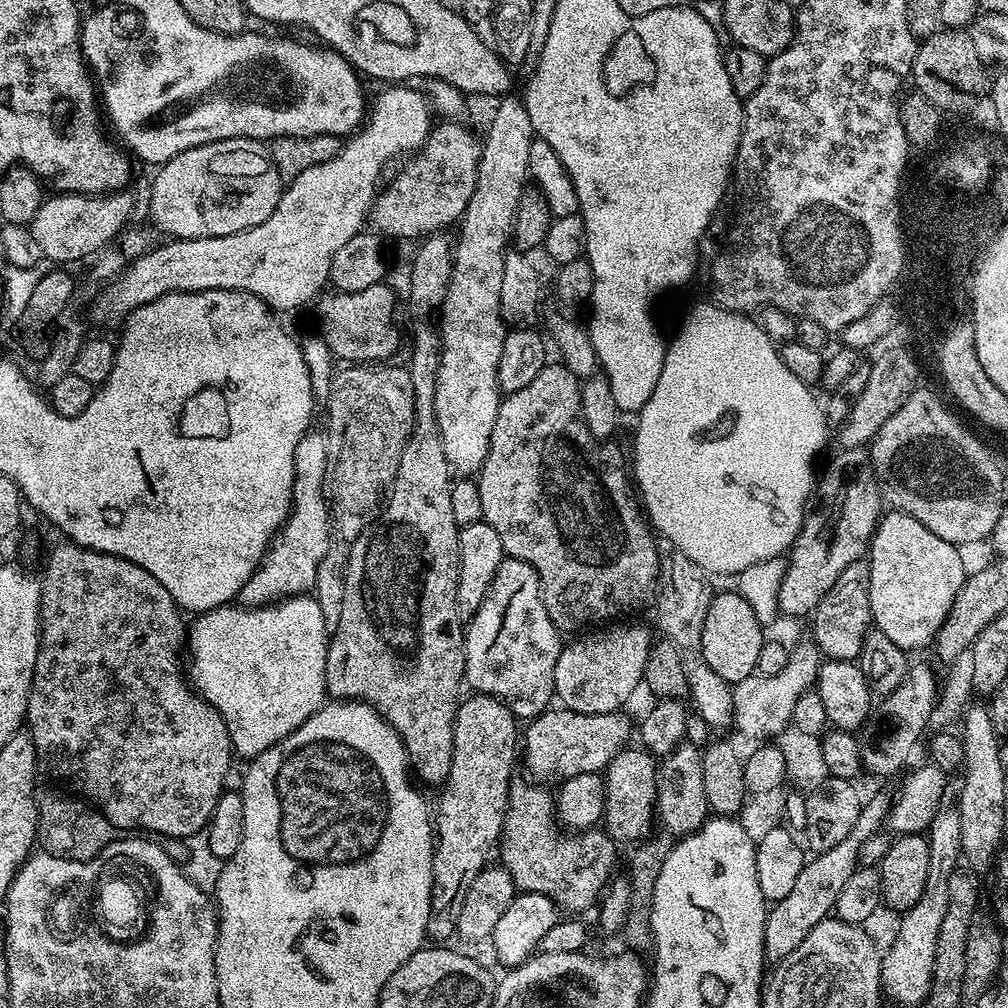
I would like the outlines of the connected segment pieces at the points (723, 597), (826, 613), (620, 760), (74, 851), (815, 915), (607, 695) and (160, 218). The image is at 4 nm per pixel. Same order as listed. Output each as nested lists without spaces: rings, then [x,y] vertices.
[[[737,590],[717,591],[713,595],[710,606],[706,610],[706,622],[702,626],[702,654],[706,658],[706,666],[710,666],[710,670],[714,670],[714,674],[718,674],[718,678],[734,685],[753,675],[756,672],[758,650],[762,650],[765,639],[765,629],[761,627],[758,618],[755,617],[755,610],[740,592]]]
[[[867,559],[855,560],[842,570],[842,578],[830,586],[826,598],[811,613],[812,636],[821,657],[830,660],[859,661],[862,642],[873,627],[870,610],[870,566]]]
[[[625,746],[613,760],[608,763],[602,775],[604,777],[604,819],[603,831],[613,840],[623,842],[641,842],[654,831],[656,810],[656,777],[658,764],[654,756],[643,746]]]
[[[41,787],[36,793],[36,839],[39,847],[51,856],[61,856],[63,860],[94,859],[117,839],[117,828],[89,801],[56,788]]]
[[[872,796],[869,800],[867,797],[858,814],[858,822],[854,822],[850,834],[846,834],[846,838],[842,838],[842,842],[838,842],[838,846],[833,846],[831,850],[815,853],[805,863],[802,874],[798,874],[790,894],[786,894],[786,898],[775,901],[768,908],[764,927],[765,961],[779,962],[794,954],[794,950],[802,946],[802,938],[806,938],[806,934],[810,934],[810,930],[814,930],[818,922],[829,919],[833,915],[846,882],[850,882],[850,878],[856,873],[860,863],[861,847],[865,845],[866,838],[885,827],[889,807],[889,797]]]
[[[628,622],[589,631],[584,634],[589,636],[581,635],[576,638],[581,640],[576,640],[573,644],[565,643],[561,647],[554,678],[556,696],[563,707],[582,714],[606,714],[623,709],[623,704],[635,694],[636,687],[641,687],[654,636],[640,624],[624,623]]]
[[[245,136],[194,146],[159,165],[157,172],[152,184],[152,220],[178,240],[250,230],[274,214],[282,191],[269,149]]]

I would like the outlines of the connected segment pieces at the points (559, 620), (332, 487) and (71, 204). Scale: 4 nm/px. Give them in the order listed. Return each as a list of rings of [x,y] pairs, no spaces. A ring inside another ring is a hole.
[[[552,362],[541,370],[538,378],[534,378],[534,382],[522,386],[522,390],[507,393],[501,399],[488,453],[484,459],[484,465],[480,467],[479,473],[475,477],[478,494],[482,497],[484,523],[494,526],[494,531],[498,533],[498,538],[504,547],[505,557],[526,562],[538,574],[546,614],[550,614],[550,622],[554,622],[554,626],[562,634],[576,631],[576,633],[579,633],[589,626],[596,626],[601,622],[612,622],[617,618],[627,617],[624,616],[627,612],[636,612],[639,608],[646,607],[647,604],[649,607],[658,595],[662,552],[661,549],[656,549],[657,537],[654,535],[654,529],[642,507],[641,501],[638,499],[638,492],[630,479],[625,457],[623,460],[620,457],[619,450],[616,448],[608,448],[605,452],[600,448],[603,447],[588,433],[588,428],[580,418],[580,384],[576,375],[569,368],[564,367],[563,363]]]
[[[388,362],[381,363],[379,366],[344,366],[335,373],[332,378],[332,389],[326,401],[328,407],[328,428],[326,435],[328,438],[328,457],[326,458],[326,474],[324,475],[324,499],[328,501],[328,510],[334,529],[334,536],[340,540],[344,546],[351,545],[353,540],[357,540],[364,533],[364,529],[369,527],[377,519],[378,513],[382,508],[382,501],[386,493],[391,489],[392,480],[398,474],[398,462],[402,458],[402,450],[412,433],[412,423],[416,420],[414,412],[414,386],[408,373],[407,367],[391,368],[393,365]]]
[[[121,190],[103,196],[88,196],[84,192],[49,195],[38,214],[34,214],[30,225],[43,259],[57,260],[60,266],[72,266],[68,264],[84,260],[87,256],[95,257],[101,250],[107,249],[129,227],[128,219],[136,208],[130,193]]]

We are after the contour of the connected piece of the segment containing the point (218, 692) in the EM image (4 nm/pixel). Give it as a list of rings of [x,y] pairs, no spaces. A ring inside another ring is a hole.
[[[301,594],[298,596],[289,596],[287,598],[277,599],[275,602],[269,602],[258,608],[246,608],[243,606],[225,606],[223,608],[215,608],[209,612],[197,615],[196,620],[191,621],[190,627],[187,629],[186,636],[186,652],[192,655],[192,668],[190,664],[190,683],[197,692],[203,696],[206,702],[210,702],[218,710],[218,714],[222,714],[222,718],[228,727],[228,733],[232,739],[232,747],[235,755],[248,756],[247,758],[255,758],[270,746],[274,746],[282,738],[286,738],[294,730],[298,730],[298,726],[302,726],[302,722],[306,722],[306,718],[310,718],[320,709],[326,700],[326,654],[328,653],[328,645],[330,643],[330,629],[328,624],[322,618],[322,606],[318,606],[315,595]]]

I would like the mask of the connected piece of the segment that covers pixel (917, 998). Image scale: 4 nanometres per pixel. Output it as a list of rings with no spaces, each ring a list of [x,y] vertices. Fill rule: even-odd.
[[[941,808],[936,811],[931,826],[926,833],[926,839],[928,841],[928,849],[930,850],[926,886],[923,887],[922,896],[918,902],[901,915],[899,919],[901,922],[898,926],[896,936],[888,952],[885,951],[883,953],[880,964],[880,984],[885,997],[887,999],[889,997],[892,1001],[904,1006],[914,1006],[921,1001],[923,1003],[930,995],[936,940],[940,925],[942,925],[944,915],[948,909],[948,881],[953,870],[955,870],[956,857],[958,853],[962,852],[962,822],[959,809],[952,808],[952,810],[947,810],[947,808]]]

